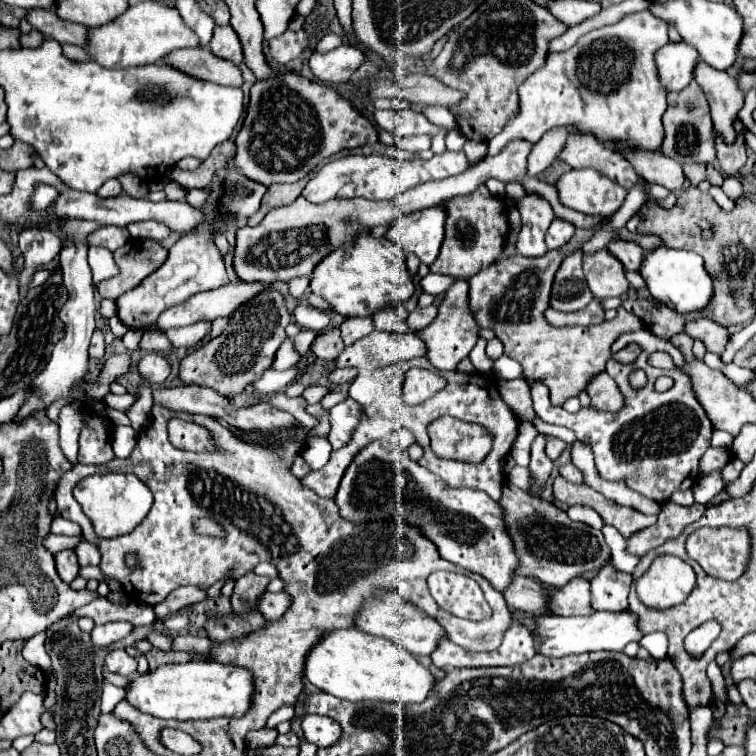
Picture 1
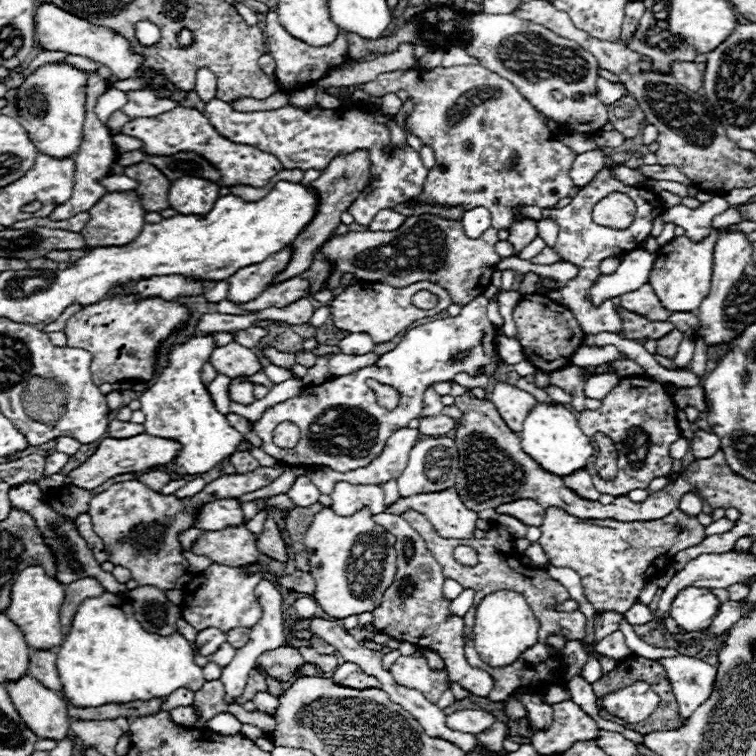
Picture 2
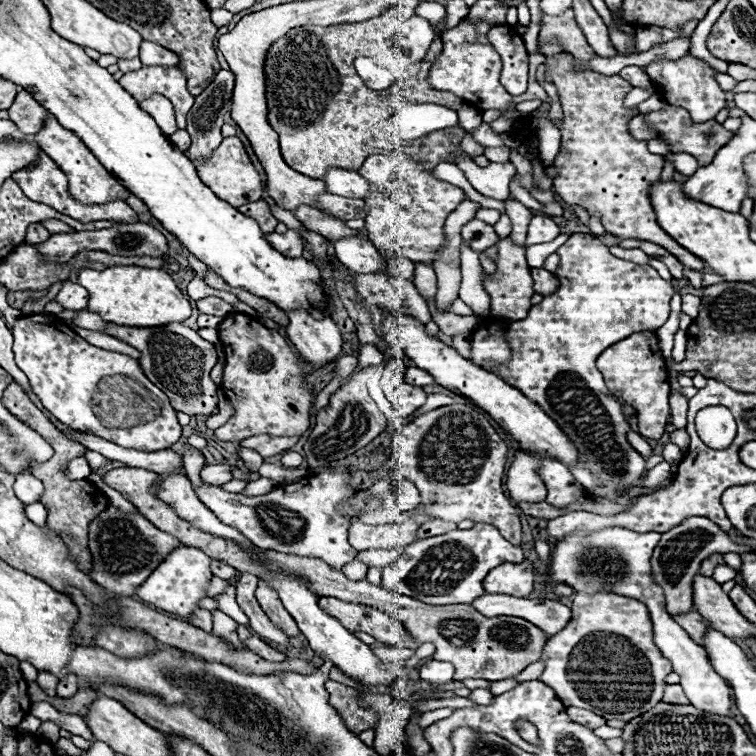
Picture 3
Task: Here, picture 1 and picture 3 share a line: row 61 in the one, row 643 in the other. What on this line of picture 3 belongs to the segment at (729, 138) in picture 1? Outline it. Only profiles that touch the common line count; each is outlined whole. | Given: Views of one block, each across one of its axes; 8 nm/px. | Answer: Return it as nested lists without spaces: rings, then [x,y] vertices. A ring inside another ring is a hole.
[[[696,610],[686,612],[686,614],[678,614],[678,616],[674,616],[674,620],[690,634],[692,640],[696,640],[698,644],[702,644],[702,634],[706,632],[708,626],[704,624],[704,618]]]

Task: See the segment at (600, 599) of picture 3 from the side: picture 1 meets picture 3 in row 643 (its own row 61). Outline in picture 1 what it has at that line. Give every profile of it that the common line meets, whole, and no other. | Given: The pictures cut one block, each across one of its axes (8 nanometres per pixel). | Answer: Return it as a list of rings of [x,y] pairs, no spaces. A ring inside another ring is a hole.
[[[636,12],[624,16],[612,26],[602,26],[584,34],[570,50],[550,54],[546,64],[534,72],[520,88],[520,114],[512,118],[506,128],[488,142],[488,156],[496,156],[502,148],[514,140],[522,138],[528,142],[538,142],[544,132],[558,126],[580,126],[584,132],[594,134],[606,144],[618,142],[624,146],[640,146],[644,150],[658,150],[664,138],[662,114],[666,112],[666,90],[660,88],[656,78],[654,54],[660,46],[668,42],[668,28],[664,20],[658,20],[652,12]]]

